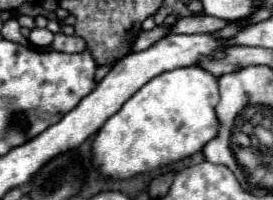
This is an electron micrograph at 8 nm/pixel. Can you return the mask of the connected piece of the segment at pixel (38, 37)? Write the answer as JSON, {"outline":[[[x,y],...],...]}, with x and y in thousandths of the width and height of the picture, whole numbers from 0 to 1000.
{"outline":[[[121,145],[114,175],[106,175],[106,205],[128,225],[128,235],[172,235],[187,225],[194,205],[194,165],[179,145]]]}

